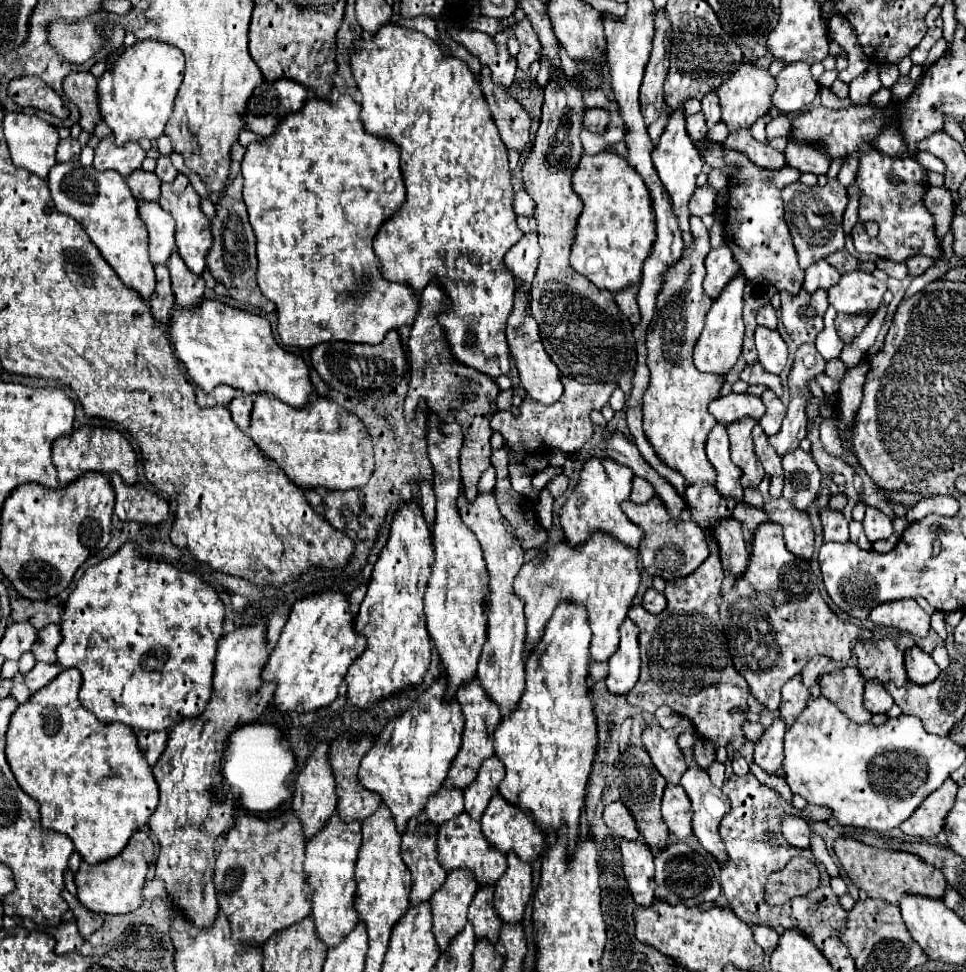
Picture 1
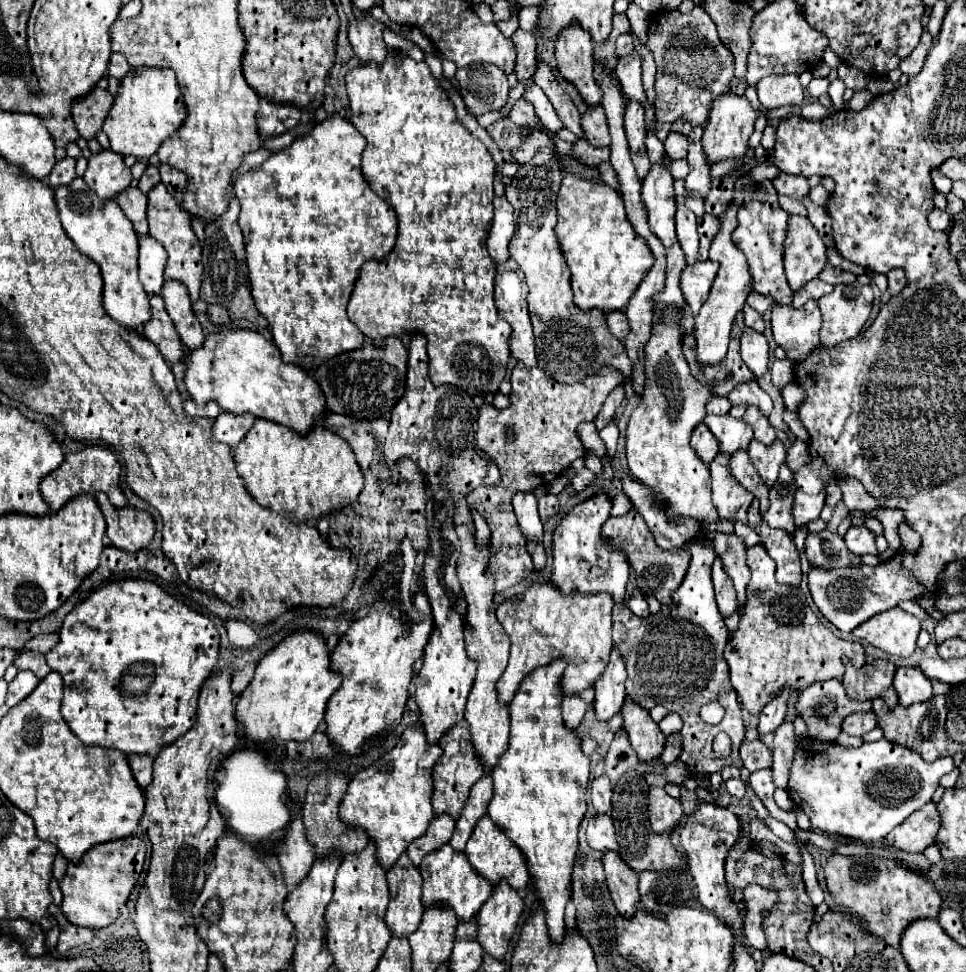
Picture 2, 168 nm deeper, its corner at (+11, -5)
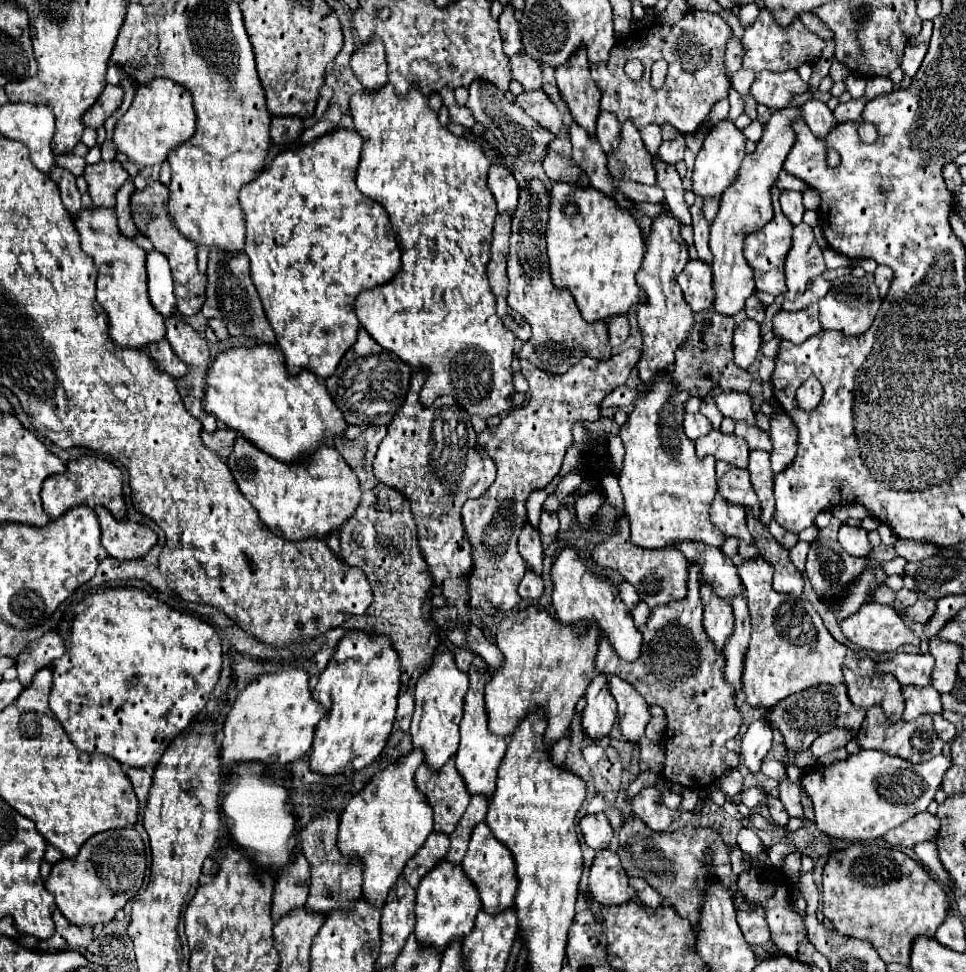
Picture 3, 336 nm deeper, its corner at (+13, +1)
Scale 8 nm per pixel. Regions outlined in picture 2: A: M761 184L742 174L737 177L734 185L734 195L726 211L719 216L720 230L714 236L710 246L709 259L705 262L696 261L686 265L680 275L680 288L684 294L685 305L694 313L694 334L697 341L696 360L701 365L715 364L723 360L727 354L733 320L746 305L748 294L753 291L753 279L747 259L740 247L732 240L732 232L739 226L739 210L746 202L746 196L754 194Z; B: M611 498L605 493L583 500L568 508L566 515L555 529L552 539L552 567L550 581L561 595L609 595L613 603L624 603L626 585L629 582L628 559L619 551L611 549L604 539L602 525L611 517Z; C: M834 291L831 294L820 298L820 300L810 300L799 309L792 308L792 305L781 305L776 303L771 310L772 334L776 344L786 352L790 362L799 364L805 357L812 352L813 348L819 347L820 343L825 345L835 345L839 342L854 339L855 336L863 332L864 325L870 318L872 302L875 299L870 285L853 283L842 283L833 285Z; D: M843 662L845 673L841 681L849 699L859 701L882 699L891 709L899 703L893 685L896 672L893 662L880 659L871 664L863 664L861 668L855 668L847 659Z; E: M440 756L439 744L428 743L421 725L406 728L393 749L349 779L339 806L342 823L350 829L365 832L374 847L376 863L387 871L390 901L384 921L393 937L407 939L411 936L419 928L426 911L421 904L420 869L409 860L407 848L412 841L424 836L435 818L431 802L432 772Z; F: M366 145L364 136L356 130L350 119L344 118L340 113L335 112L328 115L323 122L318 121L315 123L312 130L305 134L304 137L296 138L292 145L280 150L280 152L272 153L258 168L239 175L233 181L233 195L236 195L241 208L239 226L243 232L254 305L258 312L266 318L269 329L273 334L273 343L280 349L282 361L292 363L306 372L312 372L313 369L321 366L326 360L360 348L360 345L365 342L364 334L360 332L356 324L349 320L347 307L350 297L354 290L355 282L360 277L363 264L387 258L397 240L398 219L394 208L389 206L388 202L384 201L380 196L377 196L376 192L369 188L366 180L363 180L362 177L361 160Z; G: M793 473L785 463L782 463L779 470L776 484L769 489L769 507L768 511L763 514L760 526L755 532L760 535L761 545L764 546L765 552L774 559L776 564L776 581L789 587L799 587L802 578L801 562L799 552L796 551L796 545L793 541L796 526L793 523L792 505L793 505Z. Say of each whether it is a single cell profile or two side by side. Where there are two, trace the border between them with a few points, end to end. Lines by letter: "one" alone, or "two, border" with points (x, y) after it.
A: two, border (709, 259), (717, 265), (716, 274), (711, 283), (707, 298), (695, 316)
B: one
C: two, border (817, 301), (822, 319), (818, 330), (818, 337), (821, 342)
D: one
E: two, border (406, 853), (403, 853), (387, 871)
F: one
G: two, border (763, 520), (769, 527), (779, 528), (792, 537)

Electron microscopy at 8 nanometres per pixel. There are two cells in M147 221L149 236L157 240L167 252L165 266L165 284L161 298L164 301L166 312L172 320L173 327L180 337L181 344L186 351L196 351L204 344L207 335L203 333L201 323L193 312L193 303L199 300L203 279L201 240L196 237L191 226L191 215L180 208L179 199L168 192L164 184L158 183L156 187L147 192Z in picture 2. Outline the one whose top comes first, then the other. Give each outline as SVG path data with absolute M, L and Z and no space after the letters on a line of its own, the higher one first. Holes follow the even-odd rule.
M158 183L156 187L147 192L147 221L149 236L157 240L167 252L165 266L165 281L180 283L188 290L189 299L195 303L199 300L203 279L201 240L196 237L191 226L191 215L180 208L179 199L168 192L164 184Z
M165 281L161 298L181 344L186 351L196 351L204 344L207 335L193 312L188 290L180 283Z

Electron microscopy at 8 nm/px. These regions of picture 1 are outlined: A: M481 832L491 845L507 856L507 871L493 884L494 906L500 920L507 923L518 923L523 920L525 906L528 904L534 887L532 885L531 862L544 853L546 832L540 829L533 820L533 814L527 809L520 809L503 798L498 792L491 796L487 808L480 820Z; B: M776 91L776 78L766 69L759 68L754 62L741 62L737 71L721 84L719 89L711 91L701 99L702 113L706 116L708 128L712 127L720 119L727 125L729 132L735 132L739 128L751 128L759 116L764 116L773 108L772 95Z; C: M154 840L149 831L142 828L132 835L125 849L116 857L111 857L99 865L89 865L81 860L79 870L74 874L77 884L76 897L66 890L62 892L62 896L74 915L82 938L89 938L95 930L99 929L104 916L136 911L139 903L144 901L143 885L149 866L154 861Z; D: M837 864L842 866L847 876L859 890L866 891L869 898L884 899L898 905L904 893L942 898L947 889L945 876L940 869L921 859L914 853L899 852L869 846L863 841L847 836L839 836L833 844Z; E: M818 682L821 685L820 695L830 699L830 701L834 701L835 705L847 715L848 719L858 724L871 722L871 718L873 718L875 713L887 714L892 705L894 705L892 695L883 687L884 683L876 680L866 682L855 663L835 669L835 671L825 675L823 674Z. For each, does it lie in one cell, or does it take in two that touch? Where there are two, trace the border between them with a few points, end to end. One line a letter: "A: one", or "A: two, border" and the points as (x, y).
A: two, border (506, 854), (513, 850), (521, 858), (530, 862)
B: two, border (716, 89), (719, 104), (721, 118)
C: two, border (76, 895), (90, 910), (98, 912), (103, 916)
D: one
E: two, border (866, 682), (863, 689), (863, 704), (872, 714)

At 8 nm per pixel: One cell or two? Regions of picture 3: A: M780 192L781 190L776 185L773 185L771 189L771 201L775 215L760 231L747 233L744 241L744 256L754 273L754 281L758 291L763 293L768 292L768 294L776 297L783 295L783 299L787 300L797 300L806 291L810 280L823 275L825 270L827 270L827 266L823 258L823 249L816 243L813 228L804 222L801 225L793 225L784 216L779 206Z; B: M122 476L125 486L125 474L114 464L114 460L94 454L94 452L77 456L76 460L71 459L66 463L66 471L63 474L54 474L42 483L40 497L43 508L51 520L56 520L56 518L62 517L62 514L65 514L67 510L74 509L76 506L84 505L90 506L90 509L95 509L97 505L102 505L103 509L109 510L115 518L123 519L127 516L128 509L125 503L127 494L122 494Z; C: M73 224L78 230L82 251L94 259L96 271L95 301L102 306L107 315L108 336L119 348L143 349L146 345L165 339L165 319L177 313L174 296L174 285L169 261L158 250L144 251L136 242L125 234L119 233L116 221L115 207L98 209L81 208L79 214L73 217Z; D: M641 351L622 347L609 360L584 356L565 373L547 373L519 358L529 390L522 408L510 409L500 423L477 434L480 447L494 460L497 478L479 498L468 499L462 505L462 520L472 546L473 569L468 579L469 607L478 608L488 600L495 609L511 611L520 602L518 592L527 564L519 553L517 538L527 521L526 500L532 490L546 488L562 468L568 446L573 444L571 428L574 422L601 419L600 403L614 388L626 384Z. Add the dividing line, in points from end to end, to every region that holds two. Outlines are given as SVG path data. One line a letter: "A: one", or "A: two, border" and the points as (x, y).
A: two, border (793, 225), (790, 237), (791, 243), (783, 263), (784, 283), (786, 286), (783, 295)
B: one
C: two, border (146, 251), (144, 267), (149, 302), (165, 318)
D: one

